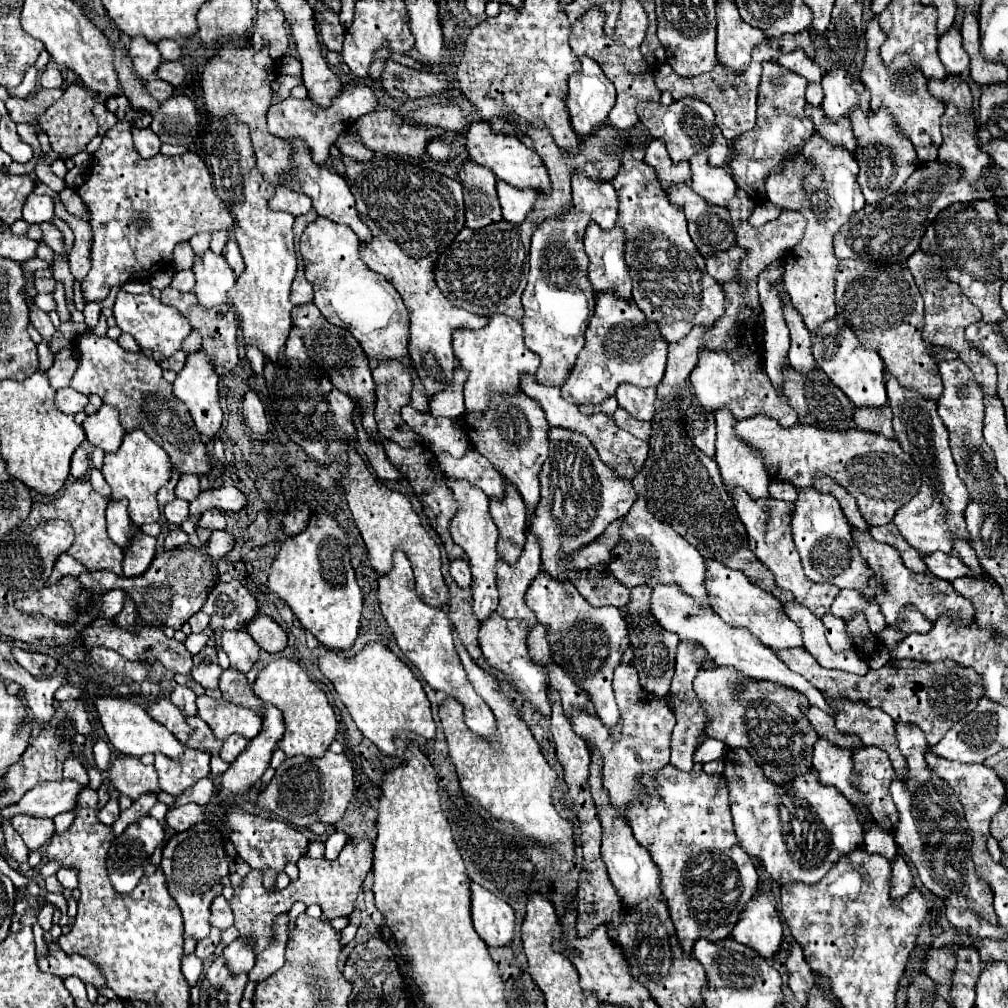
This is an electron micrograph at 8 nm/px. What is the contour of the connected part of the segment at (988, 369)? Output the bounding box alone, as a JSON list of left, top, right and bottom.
[907,250,997,396]

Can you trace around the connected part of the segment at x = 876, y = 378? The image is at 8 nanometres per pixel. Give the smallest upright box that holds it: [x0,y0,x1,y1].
[813,320,887,408]

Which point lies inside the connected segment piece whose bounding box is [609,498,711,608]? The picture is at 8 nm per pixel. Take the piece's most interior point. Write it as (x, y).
(651, 552)

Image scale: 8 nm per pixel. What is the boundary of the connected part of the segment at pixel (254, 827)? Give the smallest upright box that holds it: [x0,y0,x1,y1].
[225,806,309,890]

